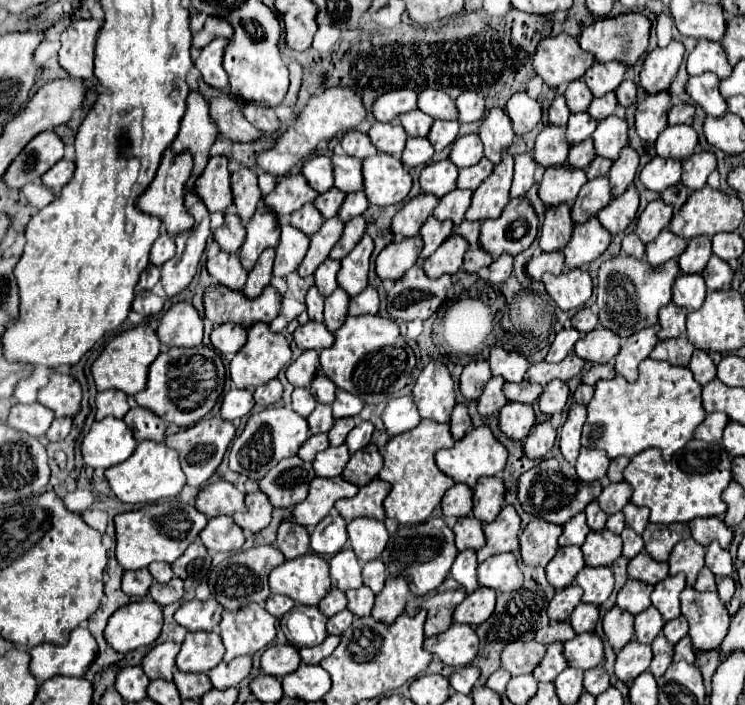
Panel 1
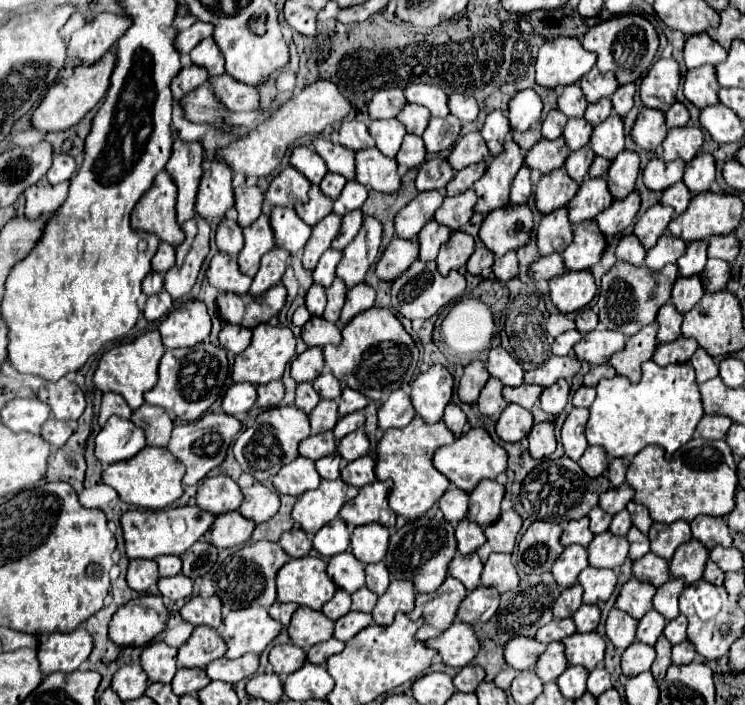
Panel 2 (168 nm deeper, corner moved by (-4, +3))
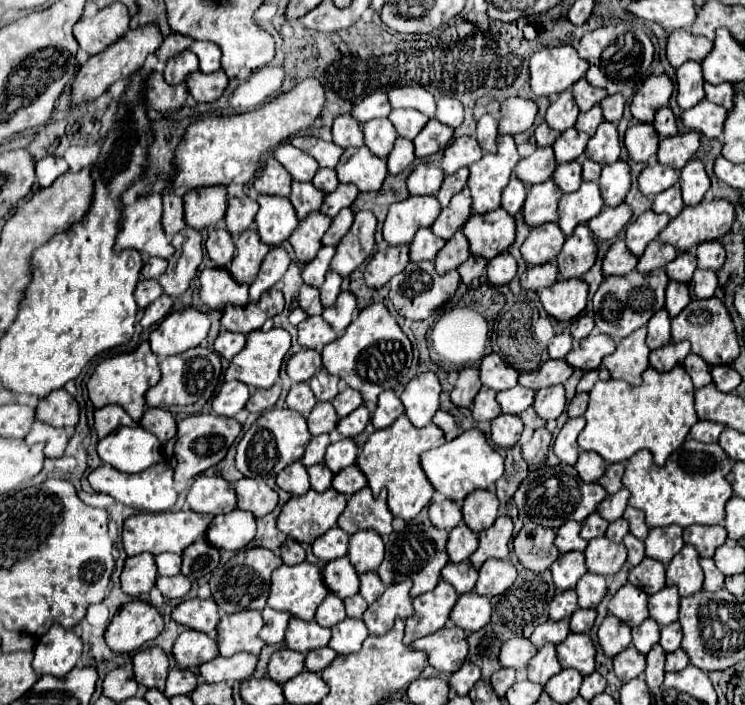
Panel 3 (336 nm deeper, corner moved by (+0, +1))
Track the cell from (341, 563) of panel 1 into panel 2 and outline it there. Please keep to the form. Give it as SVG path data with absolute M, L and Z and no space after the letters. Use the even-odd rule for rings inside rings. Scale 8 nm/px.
M341 552L339 556L333 556L327 564L327 574L335 582L337 588L353 594L355 590L365 586L365 570L351 552Z

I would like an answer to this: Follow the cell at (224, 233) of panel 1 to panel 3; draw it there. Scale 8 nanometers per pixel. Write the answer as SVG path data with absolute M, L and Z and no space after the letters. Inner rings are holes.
M213 230L213 232L209 232L205 248L209 252L209 258L217 266L227 268L231 264L231 260L233 260L235 242L233 242L233 236L227 230Z

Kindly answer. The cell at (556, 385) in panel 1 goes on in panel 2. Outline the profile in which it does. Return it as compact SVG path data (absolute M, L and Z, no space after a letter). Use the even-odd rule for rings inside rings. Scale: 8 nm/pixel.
M557 380L555 384L543 388L541 392L541 408L547 412L547 414L561 414L567 400L569 400L569 382L567 380Z

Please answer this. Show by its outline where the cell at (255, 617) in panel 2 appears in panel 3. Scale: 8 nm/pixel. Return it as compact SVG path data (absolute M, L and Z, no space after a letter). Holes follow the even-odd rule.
M245 610L237 614L223 616L217 626L217 644L221 656L229 658L237 652L249 652L259 656L265 642L259 638L259 630L263 628L261 612Z

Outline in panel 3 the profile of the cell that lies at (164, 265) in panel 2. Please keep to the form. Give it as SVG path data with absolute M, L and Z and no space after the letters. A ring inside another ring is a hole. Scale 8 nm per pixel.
M147 258L145 266L141 270L143 278L159 278L159 274L163 274L163 270L167 268L167 260L163 258Z

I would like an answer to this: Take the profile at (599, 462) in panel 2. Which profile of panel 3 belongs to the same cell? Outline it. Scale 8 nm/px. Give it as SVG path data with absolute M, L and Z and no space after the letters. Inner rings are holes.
M581 452L575 468L583 482L597 482L603 476L603 472L607 470L607 462L603 462L603 458L599 458L599 454Z

